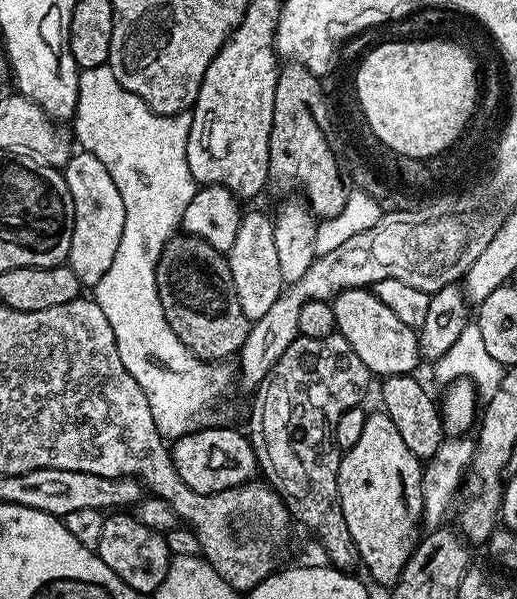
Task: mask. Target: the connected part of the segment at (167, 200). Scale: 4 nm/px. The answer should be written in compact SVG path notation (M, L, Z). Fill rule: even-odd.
M107 64L98 68L86 68L80 71L80 79L78 80L78 104L76 105L76 113L70 119L71 133L76 133L75 141L83 147L85 151L92 153L106 166L110 176L113 177L114 184L117 185L118 192L121 193L122 203L125 205L125 223L122 227L121 240L118 243L118 250L114 255L114 262L110 264L110 268L98 280L94 287L94 300L102 308L102 312L106 312L106 320L110 320L110 324L114 328L114 340L118 344L118 356L122 356L122 364L126 364L126 372L130 372L130 376L134 376L134 380L138 380L138 388L142 388L142 392L146 392L146 400L150 404L150 412L154 412L154 424L161 432L166 432L169 439L175 440L182 434L189 433L190 427L197 421L198 416L203 415L205 410L202 404L192 404L192 411L196 414L190 414L190 404L184 416L184 398L168 398L168 374L176 374L176 366L197 366L200 362L200 370L202 370L202 360L195 358L187 348L182 348L182 344L178 344L178 336L174 336L171 328L166 328L166 316L164 309L160 303L158 296L158 288L156 287L156 261L159 260L160 254L164 251L164 246L169 238L177 233L178 227L181 225L184 213L186 212L186 204L190 204L190 200L195 196L198 186L193 182L190 176L190 168L186 164L186 140L190 136L190 124L192 123L191 113L183 114L155 114L153 110L147 106L141 98L134 96L134 92L130 92L126 88L122 88L122 84L118 84L118 80L114 76L114 72Z

